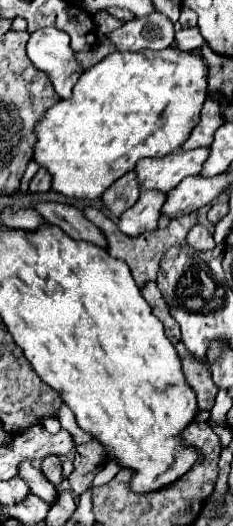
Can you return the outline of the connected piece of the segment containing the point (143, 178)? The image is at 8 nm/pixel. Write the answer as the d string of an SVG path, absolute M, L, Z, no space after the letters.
M208 147L194 151L174 151L162 159L144 159L136 165L136 177L140 189L154 189L160 193L172 191L184 177L198 175L208 159Z

